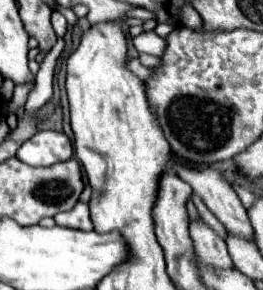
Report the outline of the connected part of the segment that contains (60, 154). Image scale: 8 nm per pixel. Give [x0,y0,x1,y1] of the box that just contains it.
[18,131,74,167]

